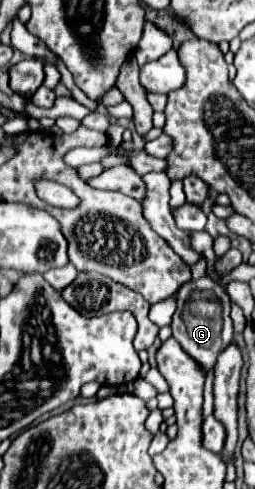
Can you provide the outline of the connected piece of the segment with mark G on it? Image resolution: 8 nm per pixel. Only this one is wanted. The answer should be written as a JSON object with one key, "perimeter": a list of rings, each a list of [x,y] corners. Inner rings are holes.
{"perimeter":[[[207,273],[201,279],[191,279],[189,283],[183,283],[183,287],[179,287],[177,291],[177,309],[171,323],[173,337],[205,371],[209,371],[215,365],[217,355],[223,351],[223,347],[229,347],[233,341],[231,317],[223,311],[223,305],[217,293],[223,293],[223,301],[229,301],[219,279],[213,279]],[[199,285],[209,285],[209,291],[201,289]]]}

